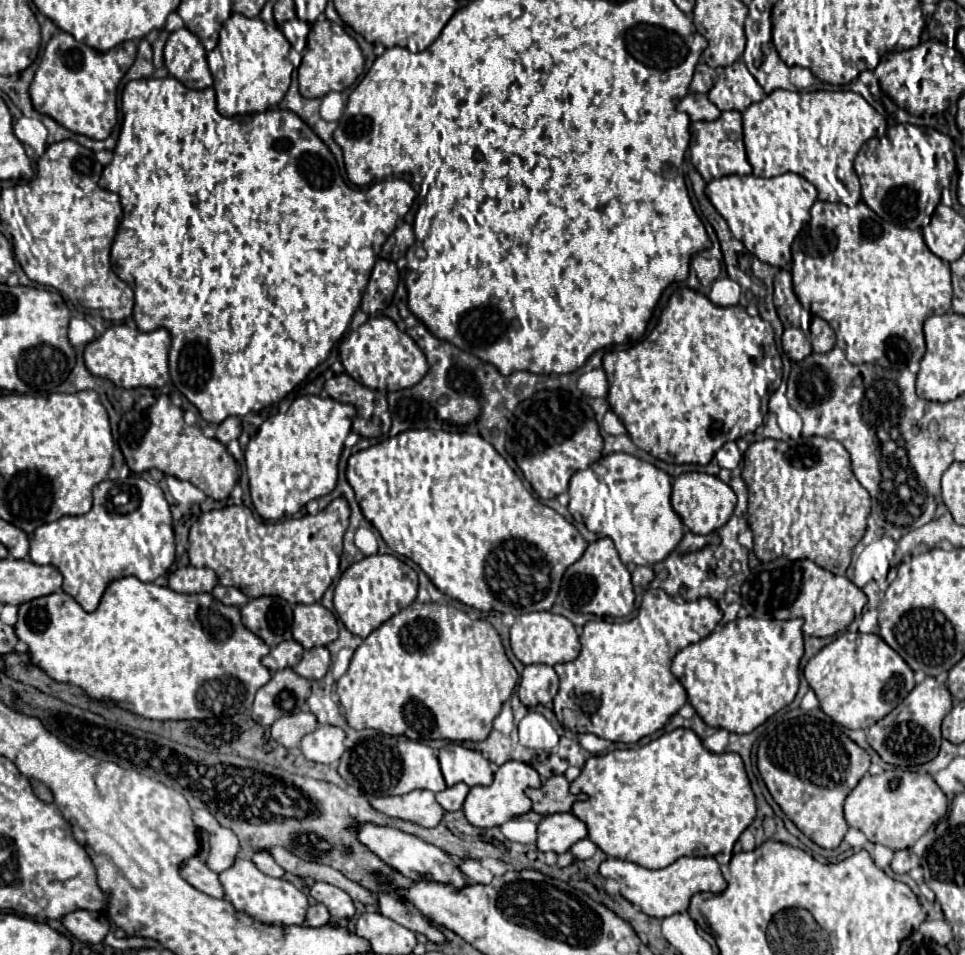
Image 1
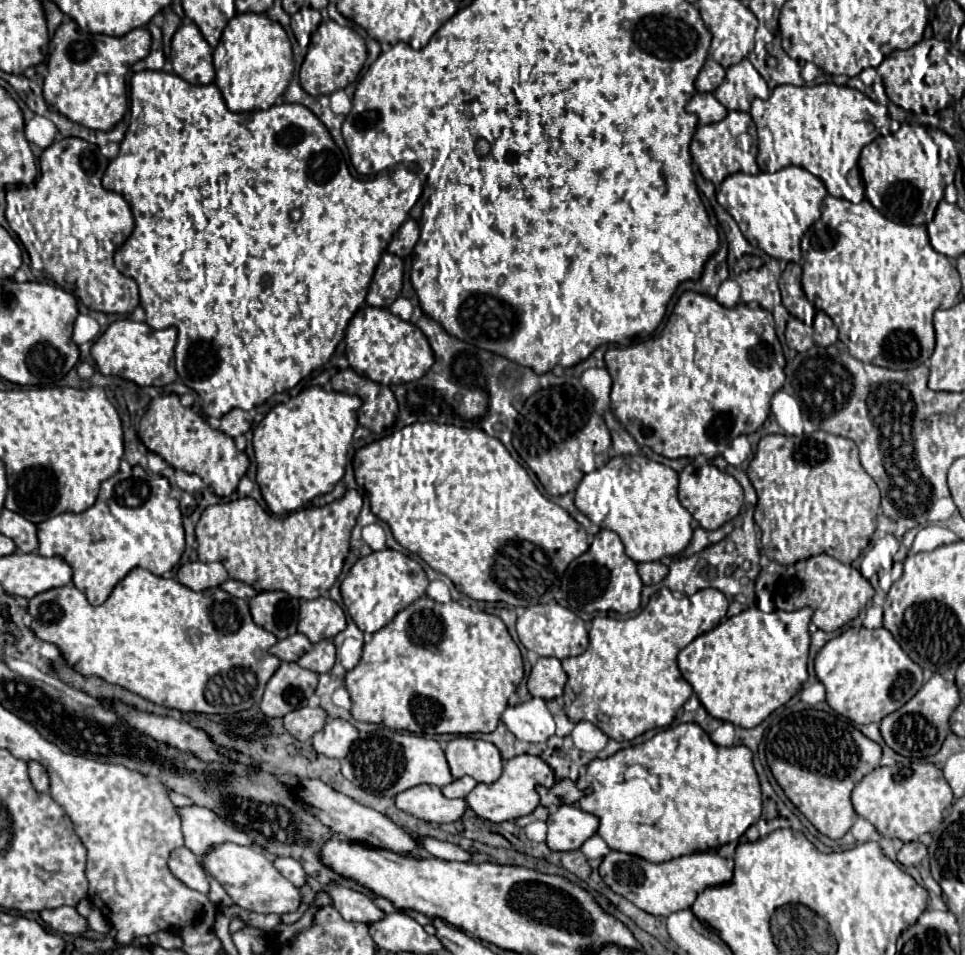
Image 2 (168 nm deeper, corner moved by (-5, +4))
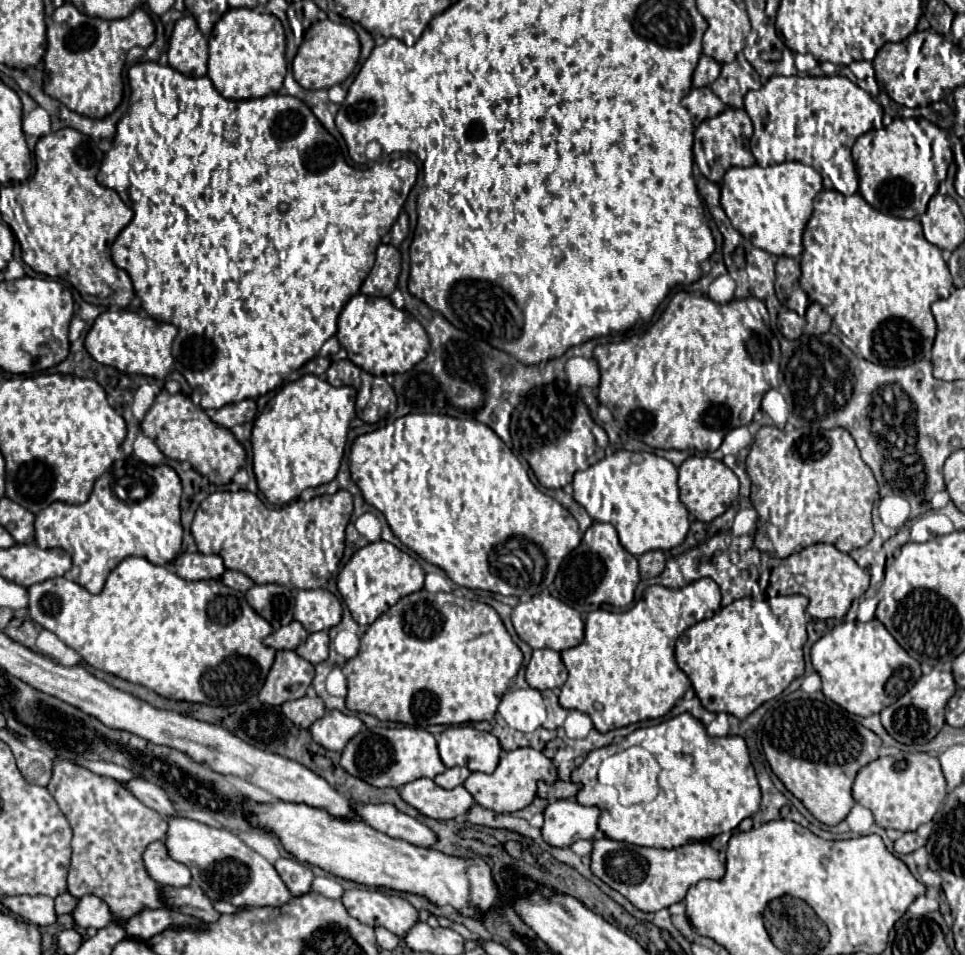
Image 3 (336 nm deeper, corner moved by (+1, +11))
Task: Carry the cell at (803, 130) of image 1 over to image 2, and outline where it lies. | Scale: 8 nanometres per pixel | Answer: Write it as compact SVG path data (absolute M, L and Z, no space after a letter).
M779 85L771 91L769 99L755 99L749 113L757 127L757 165L761 171L775 173L783 167L797 165L819 177L833 197L851 203L861 203L865 199L865 185L857 161L867 143L879 135L890 134L891 119L885 105L871 101L867 95L847 85Z

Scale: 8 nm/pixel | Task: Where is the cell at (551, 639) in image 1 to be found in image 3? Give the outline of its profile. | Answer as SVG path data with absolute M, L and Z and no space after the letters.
M549 592L537 594L529 602L517 604L513 608L511 620L513 620L517 636L523 642L527 642L531 648L551 648L551 650L561 652L565 648L573 648L573 646L581 644L581 640L583 640L581 614L575 608L571 608L571 606L563 604L561 600L553 598Z

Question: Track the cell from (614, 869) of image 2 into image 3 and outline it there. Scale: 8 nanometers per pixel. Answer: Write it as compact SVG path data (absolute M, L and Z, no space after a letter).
M599 838L593 842L591 870L609 888L621 892L635 908L643 912L657 912L661 908L669 908L675 902L681 902L689 886L697 884L699 880L719 880L725 874L725 864L721 862L719 852L713 850L707 842L691 842L681 848L661 850Z

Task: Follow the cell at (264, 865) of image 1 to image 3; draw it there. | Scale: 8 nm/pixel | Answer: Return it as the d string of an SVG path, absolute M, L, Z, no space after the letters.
M279 858L275 862L275 870L279 872L281 880L287 884L293 896L301 896L311 890L311 882L315 876L307 864L301 864L291 858Z

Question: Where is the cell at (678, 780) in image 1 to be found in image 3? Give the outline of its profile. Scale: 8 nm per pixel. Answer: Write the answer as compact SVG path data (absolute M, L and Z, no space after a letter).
M687 712L649 728L637 728L619 744L591 750L585 762L571 774L571 782L581 784L577 794L579 804L591 806L593 796L617 796L613 786L601 786L597 782L597 768L607 756L631 746L643 746L655 756L657 764L661 766L661 790L659 796L649 804L607 806L607 802L601 800L597 804L601 810L599 830L603 830L607 838L637 846L677 848L695 840L709 840L721 832L731 832L743 818L753 816L759 810L761 790L745 740L741 736L711 738L705 732L705 726Z

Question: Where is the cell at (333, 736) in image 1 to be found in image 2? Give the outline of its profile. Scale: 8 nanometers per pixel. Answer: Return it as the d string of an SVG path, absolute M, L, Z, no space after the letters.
M329 719L325 727L313 735L311 743L317 753L333 759L343 759L355 739L357 739L355 725L343 719Z

